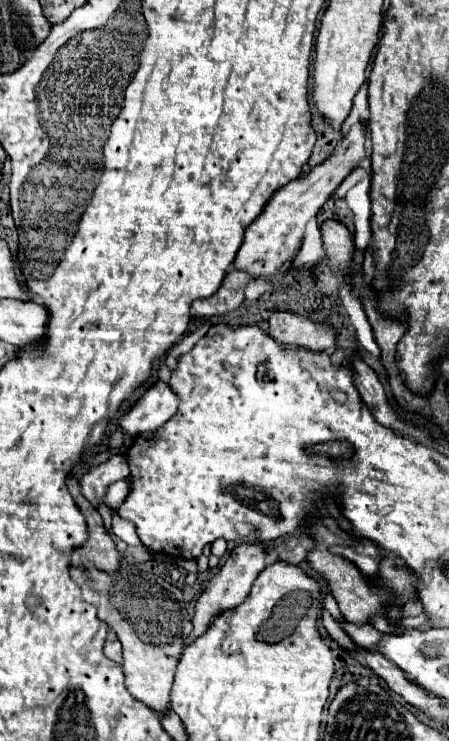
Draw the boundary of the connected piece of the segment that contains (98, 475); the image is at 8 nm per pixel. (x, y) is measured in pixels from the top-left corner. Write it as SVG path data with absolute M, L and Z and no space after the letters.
M111 455L105 463L93 467L89 473L81 479L81 493L91 505L105 503L105 495L111 483L115 483L121 477L129 475L129 467L125 463L123 455Z

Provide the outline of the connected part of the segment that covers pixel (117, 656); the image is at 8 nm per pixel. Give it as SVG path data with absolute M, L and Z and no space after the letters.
M109 631L109 635L107 635L105 653L107 653L107 657L109 657L109 659L113 659L113 661L117 661L117 663L121 665L121 657L123 657L123 651L121 651L121 643L119 643L119 639L117 639L115 631Z

